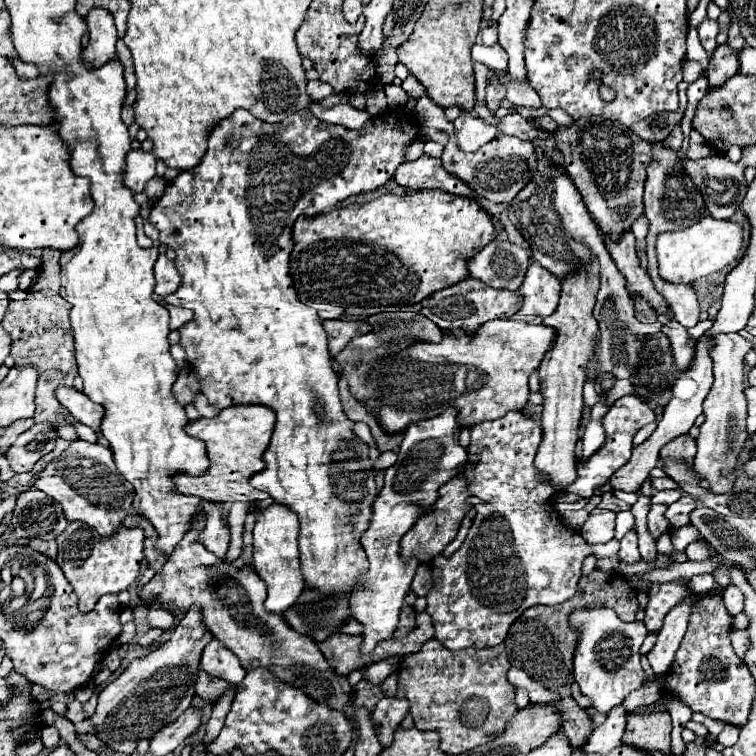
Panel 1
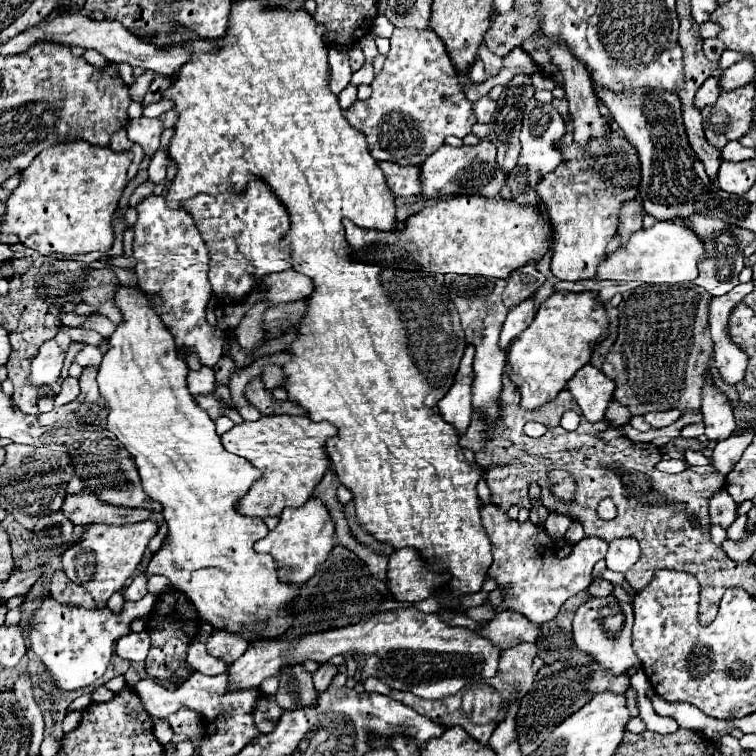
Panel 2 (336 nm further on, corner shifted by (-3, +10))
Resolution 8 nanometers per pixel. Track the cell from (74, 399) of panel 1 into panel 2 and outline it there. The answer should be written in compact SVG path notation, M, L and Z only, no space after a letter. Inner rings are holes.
M65 377L63 383L61 383L61 391L59 391L59 395L55 397L55 405L61 407L61 405L73 401L77 395L79 395L79 379L75 379L75 377Z

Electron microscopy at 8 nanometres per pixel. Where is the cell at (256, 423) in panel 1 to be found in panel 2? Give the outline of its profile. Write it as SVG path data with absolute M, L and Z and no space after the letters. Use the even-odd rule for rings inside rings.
M267 415L259 421L243 421L221 435L221 443L229 453L245 457L261 471L261 477L251 485L245 497L237 501L241 515L279 515L285 507L301 507L313 493L329 467L325 441L335 435L333 425L315 423L309 417Z

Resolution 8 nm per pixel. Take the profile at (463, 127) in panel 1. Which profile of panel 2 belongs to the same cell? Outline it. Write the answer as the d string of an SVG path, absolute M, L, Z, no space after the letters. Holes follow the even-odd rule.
M481 97L475 105L473 105L473 113L475 113L475 119L479 123L489 123L491 115L495 111L495 101L487 99L487 97Z

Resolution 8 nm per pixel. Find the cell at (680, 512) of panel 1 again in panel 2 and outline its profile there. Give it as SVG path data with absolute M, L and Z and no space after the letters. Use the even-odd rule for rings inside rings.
M741 433L741 437L733 435L717 443L717 447L713 449L711 465L715 465L715 469L721 469L721 477L725 477L735 467L735 463L741 459L743 449L747 449L751 439L753 439L753 433Z

